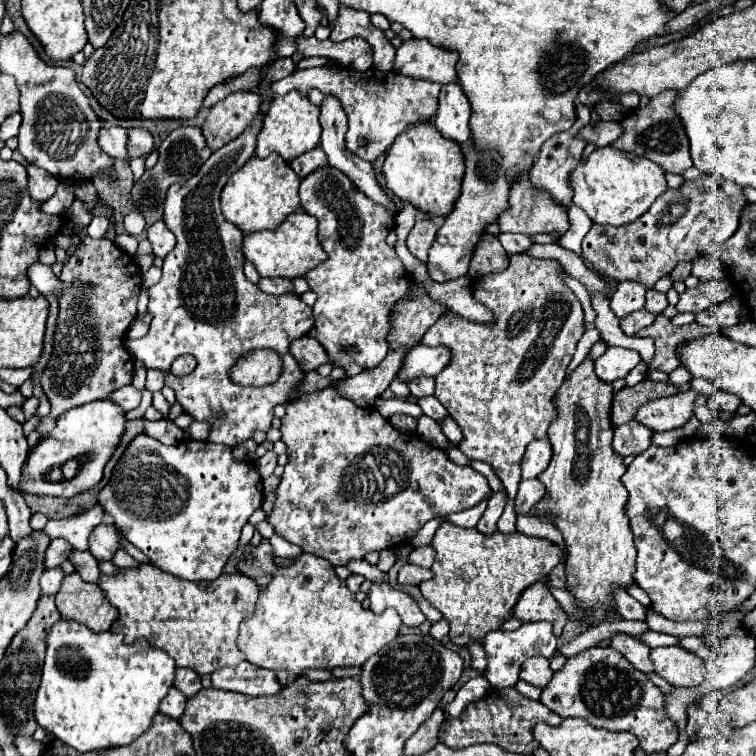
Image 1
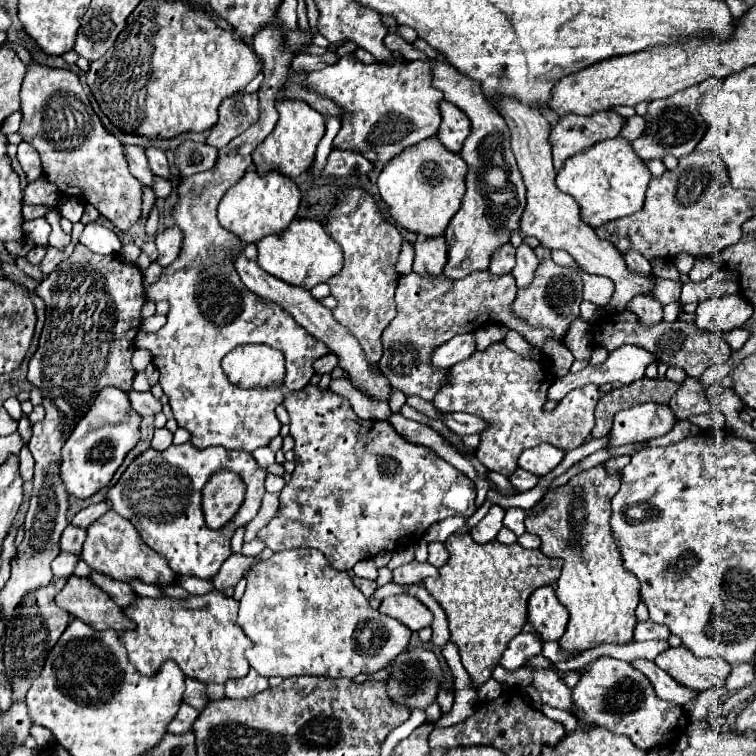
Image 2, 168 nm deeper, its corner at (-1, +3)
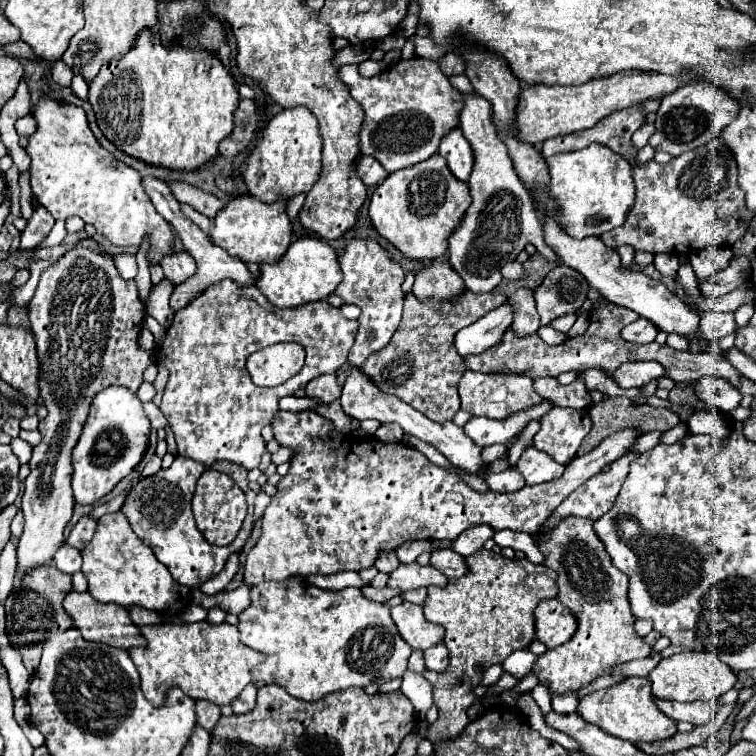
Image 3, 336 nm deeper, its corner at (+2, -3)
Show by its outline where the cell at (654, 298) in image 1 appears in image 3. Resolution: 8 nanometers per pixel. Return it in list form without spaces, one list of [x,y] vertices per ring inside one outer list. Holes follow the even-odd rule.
[[[639,317],[635,323],[631,323],[631,325],[623,327],[623,331],[621,331],[621,337],[623,337],[625,341],[639,343],[639,345],[645,345],[645,343],[651,343],[651,341],[655,341],[653,333],[651,333],[651,335],[647,335],[647,333],[649,333],[649,331],[653,331],[653,329],[655,329],[655,327],[653,327],[653,323],[651,323],[651,321],[645,321],[643,317]]]

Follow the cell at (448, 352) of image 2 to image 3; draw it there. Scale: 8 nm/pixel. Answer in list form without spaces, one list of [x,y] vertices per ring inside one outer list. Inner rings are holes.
[[[505,301],[497,309],[489,311],[485,317],[479,317],[473,325],[461,329],[455,337],[455,347],[459,355],[477,355],[493,345],[501,343],[505,329],[513,323],[513,303]]]

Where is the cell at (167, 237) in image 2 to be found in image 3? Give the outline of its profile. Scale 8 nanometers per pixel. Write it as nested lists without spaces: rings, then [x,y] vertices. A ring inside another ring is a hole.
[[[173,253],[169,257],[163,257],[161,261],[161,267],[165,271],[165,277],[173,283],[173,285],[179,285],[183,283],[185,279],[193,277],[193,273],[197,271],[195,267],[195,261],[189,253]]]

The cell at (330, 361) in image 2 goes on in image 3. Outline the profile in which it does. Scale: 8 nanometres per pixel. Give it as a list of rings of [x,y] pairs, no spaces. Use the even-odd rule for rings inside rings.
[[[319,375],[313,381],[309,381],[309,385],[305,387],[305,393],[307,397],[317,399],[321,403],[331,403],[341,397],[341,391],[329,391],[329,375]]]

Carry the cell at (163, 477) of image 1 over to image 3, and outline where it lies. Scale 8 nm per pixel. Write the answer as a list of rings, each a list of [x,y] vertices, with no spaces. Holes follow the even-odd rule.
[[[175,457],[175,463],[169,469],[161,469],[155,477],[147,477],[141,479],[131,493],[127,495],[127,501],[123,505],[123,513],[131,525],[131,529],[139,535],[139,539],[153,549],[153,553],[157,555],[157,559],[171,571],[173,579],[181,585],[187,585],[191,589],[199,587],[201,583],[205,583],[207,579],[215,577],[225,561],[229,559],[231,553],[241,553],[241,549],[245,547],[245,543],[251,537],[253,531],[253,499],[255,493],[249,489],[247,483],[247,469],[243,465],[231,463],[231,461],[215,461],[213,465],[209,465],[209,469],[215,469],[219,473],[229,475],[231,479],[235,479],[235,483],[243,489],[243,493],[247,495],[247,519],[243,523],[241,533],[237,535],[237,539],[227,545],[227,547],[217,547],[205,541],[205,537],[201,535],[201,531],[195,525],[193,513],[191,513],[191,499],[193,499],[193,491],[197,485],[197,479],[201,477],[201,473],[207,469],[207,465],[201,465],[189,457]]]

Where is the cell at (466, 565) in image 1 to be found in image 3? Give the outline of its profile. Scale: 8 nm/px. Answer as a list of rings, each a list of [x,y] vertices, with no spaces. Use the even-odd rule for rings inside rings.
[[[481,549],[465,559],[469,573],[461,579],[451,579],[447,587],[429,587],[427,603],[425,603],[425,617],[429,623],[439,623],[445,627],[445,645],[449,649],[449,667],[445,673],[425,671],[423,677],[433,685],[433,701],[439,707],[439,719],[429,725],[427,739],[437,745],[443,741],[451,741],[459,737],[469,723],[467,709],[477,699],[473,695],[473,687],[479,685],[481,673],[491,667],[503,663],[513,651],[527,649],[535,639],[535,617],[533,611],[541,603],[541,599],[557,597],[557,573],[543,565],[533,565],[527,559],[505,559],[495,551]]]

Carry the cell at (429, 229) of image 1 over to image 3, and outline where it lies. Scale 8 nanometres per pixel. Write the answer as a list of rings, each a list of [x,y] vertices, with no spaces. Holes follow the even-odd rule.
[[[431,261],[431,265],[415,275],[413,295],[419,301],[435,299],[439,303],[449,303],[455,301],[455,297],[461,297],[461,291],[465,291],[465,283],[449,263]]]

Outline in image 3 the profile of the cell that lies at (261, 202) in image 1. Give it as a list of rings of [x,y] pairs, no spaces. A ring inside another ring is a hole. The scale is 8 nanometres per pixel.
[[[251,195],[235,197],[215,217],[209,239],[225,249],[231,257],[237,257],[245,263],[277,263],[291,243],[291,221],[285,213],[285,205],[287,203],[283,199],[267,205]]]

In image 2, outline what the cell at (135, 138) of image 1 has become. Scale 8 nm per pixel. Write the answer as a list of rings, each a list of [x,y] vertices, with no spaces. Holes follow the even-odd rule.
[[[148,147],[148,149],[146,149],[146,157],[148,157],[148,165],[150,165],[150,169],[152,169],[154,175],[160,175],[160,177],[170,179],[168,161],[166,161],[166,155],[164,155],[162,149],[158,149],[158,147]]]

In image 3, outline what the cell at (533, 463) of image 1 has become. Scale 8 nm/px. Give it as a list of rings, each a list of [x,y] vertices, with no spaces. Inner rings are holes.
[[[527,447],[517,463],[517,471],[525,477],[527,485],[539,485],[561,477],[563,465],[553,461],[547,453],[541,453],[535,447]]]

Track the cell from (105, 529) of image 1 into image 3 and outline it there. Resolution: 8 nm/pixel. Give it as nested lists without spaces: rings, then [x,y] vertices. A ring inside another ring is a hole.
[[[107,513],[99,519],[97,531],[83,553],[83,575],[89,583],[89,593],[93,599],[103,603],[117,603],[123,607],[141,605],[149,611],[177,615],[191,605],[191,589],[179,585],[169,569],[157,561],[153,551],[133,533],[127,517],[117,513]]]

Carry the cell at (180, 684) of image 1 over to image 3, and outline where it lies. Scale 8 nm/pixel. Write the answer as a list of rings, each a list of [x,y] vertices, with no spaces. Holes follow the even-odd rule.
[[[197,701],[197,723],[207,729],[209,733],[213,731],[213,727],[217,725],[221,717],[221,709],[215,703],[209,701]]]

